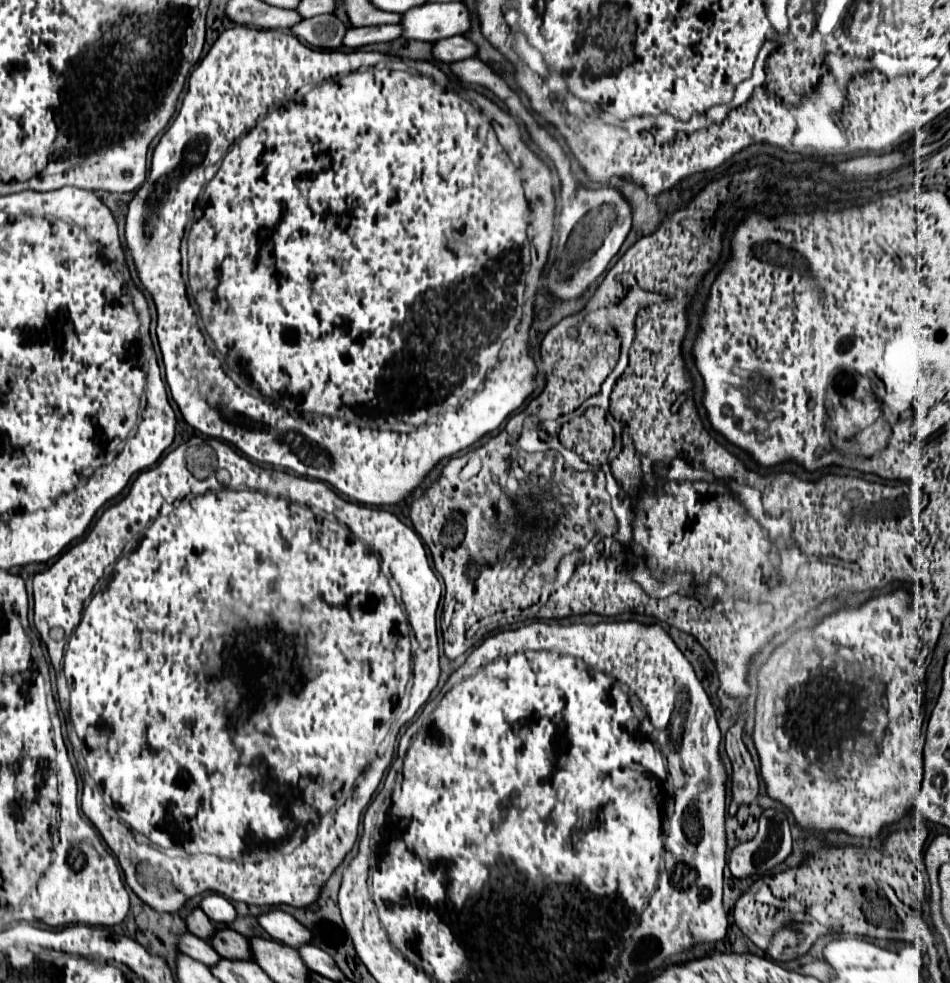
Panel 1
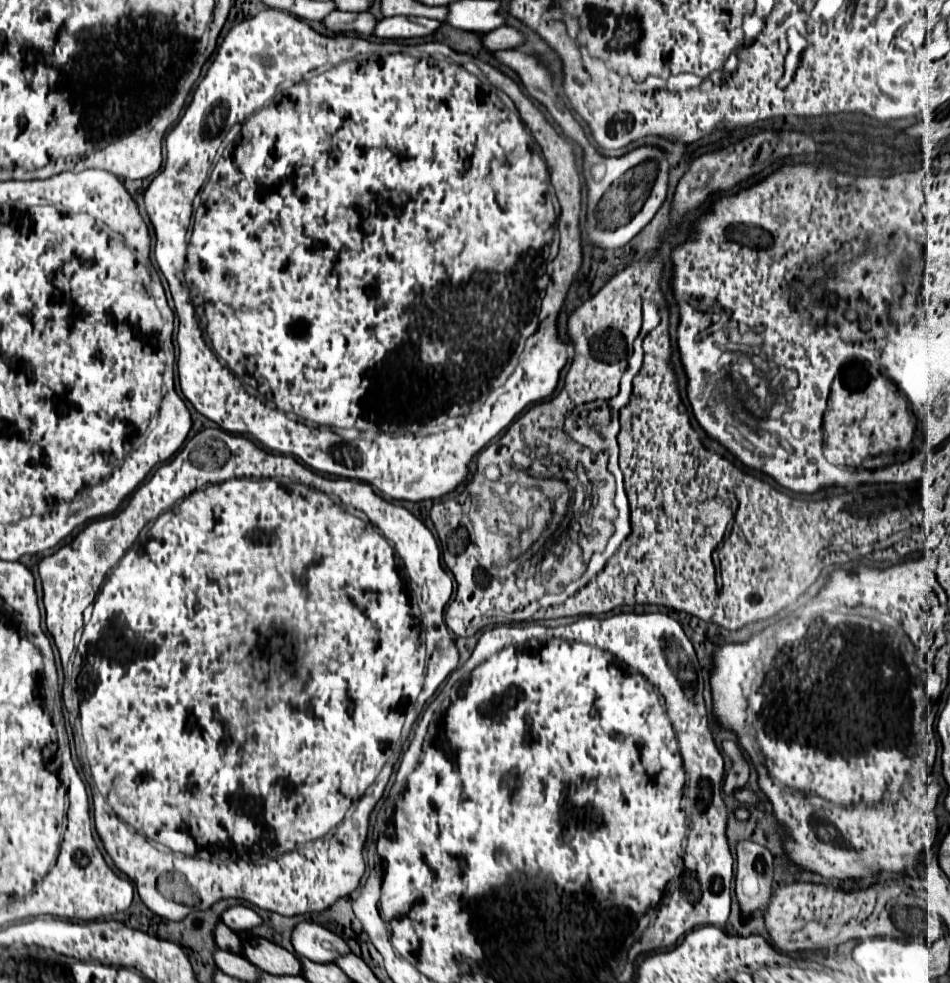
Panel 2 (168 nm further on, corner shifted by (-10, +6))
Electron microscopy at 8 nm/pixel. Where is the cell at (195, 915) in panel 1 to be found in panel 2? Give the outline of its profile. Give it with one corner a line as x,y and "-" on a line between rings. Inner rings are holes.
218,923
216,931
214,931
214,939
216,939
216,945
220,949
226,949
226,951
232,951
232,953
242,953
240,937
232,929
228,929
224,923

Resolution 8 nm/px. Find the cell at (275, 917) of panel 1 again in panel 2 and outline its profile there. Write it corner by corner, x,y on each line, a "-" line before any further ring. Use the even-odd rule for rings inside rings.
298,923
292,933
292,945
296,955
314,963
336,963
338,957
350,953
342,937
316,923

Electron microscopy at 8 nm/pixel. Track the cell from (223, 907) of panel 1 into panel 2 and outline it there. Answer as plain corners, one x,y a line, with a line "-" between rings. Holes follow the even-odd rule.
234,905
228,911
224,911
222,923
228,925
234,933
242,933
242,931
252,931
258,925
262,925
262,919
254,909
244,907
244,905

